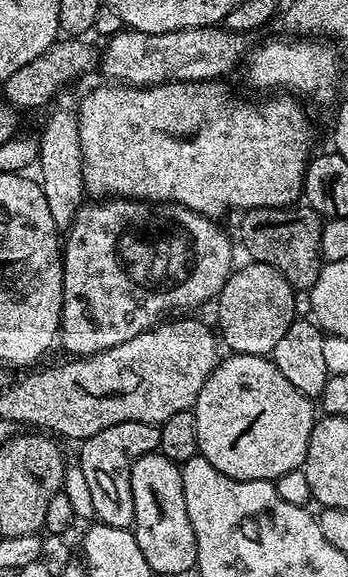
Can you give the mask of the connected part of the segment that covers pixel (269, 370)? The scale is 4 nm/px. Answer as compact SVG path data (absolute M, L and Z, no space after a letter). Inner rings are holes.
M228 354L215 364L213 373L209 373L205 385L201 385L201 393L197 393L193 410L197 417L199 454L209 461L209 465L234 479L274 481L285 473L298 471L307 456L309 437L317 418L311 403L314 402L299 392L270 358Z

